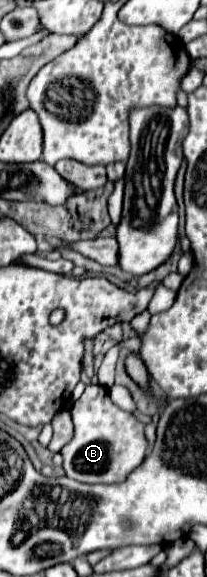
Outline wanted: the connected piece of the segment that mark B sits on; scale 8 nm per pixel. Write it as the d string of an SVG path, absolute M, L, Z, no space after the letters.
M88 384L84 394L72 404L74 438L60 454L64 456L64 470L68 478L86 484L120 484L146 458L144 424L132 414L112 404L108 390L100 384Z

